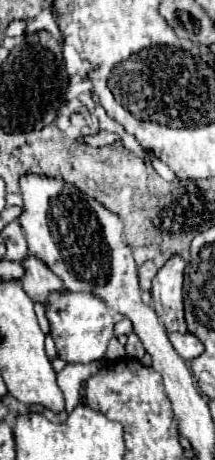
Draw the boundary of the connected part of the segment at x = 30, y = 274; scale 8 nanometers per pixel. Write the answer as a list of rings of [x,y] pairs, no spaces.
[[[28,255],[24,261],[20,261],[20,265],[24,267],[24,275],[22,275],[20,283],[32,301],[44,303],[50,291],[64,289],[62,281],[38,257]]]

